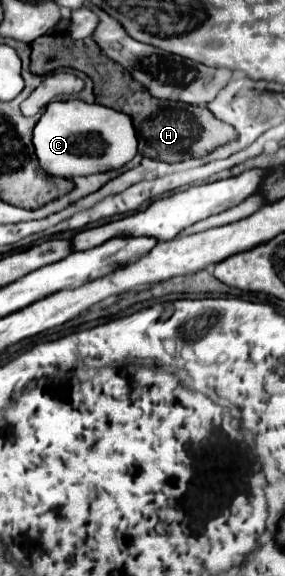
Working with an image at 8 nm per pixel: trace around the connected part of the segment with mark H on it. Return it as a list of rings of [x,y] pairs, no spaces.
[[[57,35],[57,65],[69,65],[87,73],[95,83],[97,103],[111,109],[119,109],[121,113],[127,113],[133,119],[133,127],[139,139],[139,151],[149,159],[175,163],[187,157],[201,157],[207,151],[235,139],[235,129],[219,121],[207,107],[193,107],[179,101],[163,101],[151,97],[151,93],[147,93],[143,85],[139,85],[131,75],[119,69],[119,65],[111,63],[109,57],[103,57],[103,53],[99,53],[99,47],[95,47],[89,37],[71,41],[69,37]]]

